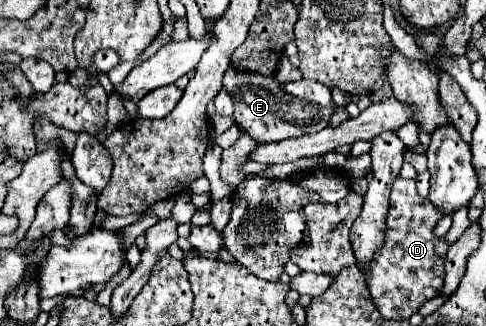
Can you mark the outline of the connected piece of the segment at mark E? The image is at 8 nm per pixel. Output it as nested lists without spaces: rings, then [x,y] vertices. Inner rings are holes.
[[[232,66],[224,74],[224,90],[234,98],[234,120],[236,126],[248,132],[256,142],[280,142],[286,138],[298,138],[304,134],[320,132],[328,126],[332,110],[304,102],[300,98],[290,98],[278,84],[276,78],[262,78],[260,74],[248,74],[234,70]]]

